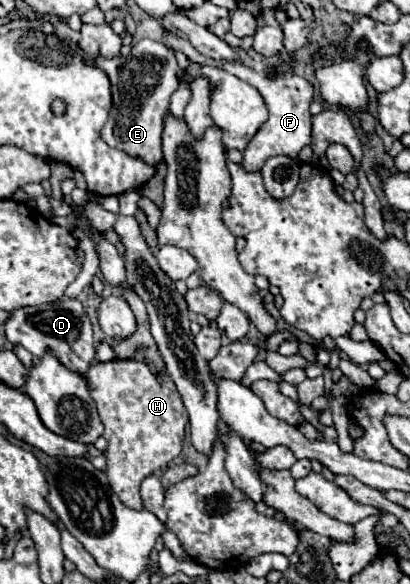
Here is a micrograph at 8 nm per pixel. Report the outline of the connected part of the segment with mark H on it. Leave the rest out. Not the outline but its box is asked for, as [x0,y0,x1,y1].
[87,360,189,510]

